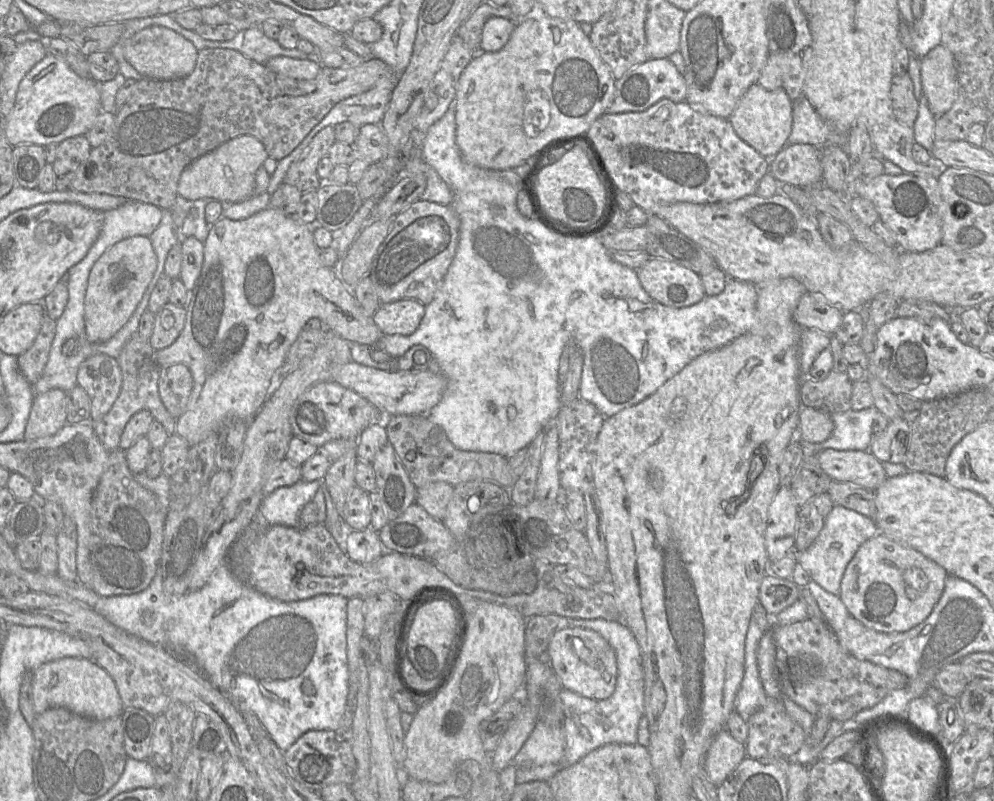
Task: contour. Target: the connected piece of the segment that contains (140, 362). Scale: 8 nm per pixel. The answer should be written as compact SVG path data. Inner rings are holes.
M138 333L134 334L123 347L116 361L122 373L122 386L110 411L100 420L91 425L108 452L119 450L121 435L130 418L141 410L149 411L154 420L160 422L169 436L175 434L176 419L174 419L163 405L159 391L158 379L161 368L154 361L155 350L149 340L143 339Z

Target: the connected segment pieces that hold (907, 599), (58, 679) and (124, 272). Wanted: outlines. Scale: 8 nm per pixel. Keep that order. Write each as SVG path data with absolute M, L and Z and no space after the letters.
M878 533L847 564L839 597L863 626L881 633L906 632L922 623L939 601L947 571L919 551Z
M63 658L41 665L32 675L33 708L37 715L52 707L66 708L96 720L120 716L123 703L113 679L93 660Z
M150 237L125 238L109 249L93 265L85 297L85 329L91 343L113 337L131 318L157 269L157 255Z

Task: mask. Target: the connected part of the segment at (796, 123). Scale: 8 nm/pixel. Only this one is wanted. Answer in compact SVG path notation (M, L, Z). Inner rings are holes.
M802 96L792 101L792 131L787 144L810 144L822 148L827 144L846 147L847 134L836 132L822 119L809 100Z

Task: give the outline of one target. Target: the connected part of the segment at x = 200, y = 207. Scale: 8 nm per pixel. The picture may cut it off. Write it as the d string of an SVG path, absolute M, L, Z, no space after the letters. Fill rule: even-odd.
M177 196L174 206L185 212L185 219L180 228L181 237L193 236L201 242L207 239L210 225L205 219L205 207L212 198L188 200Z

